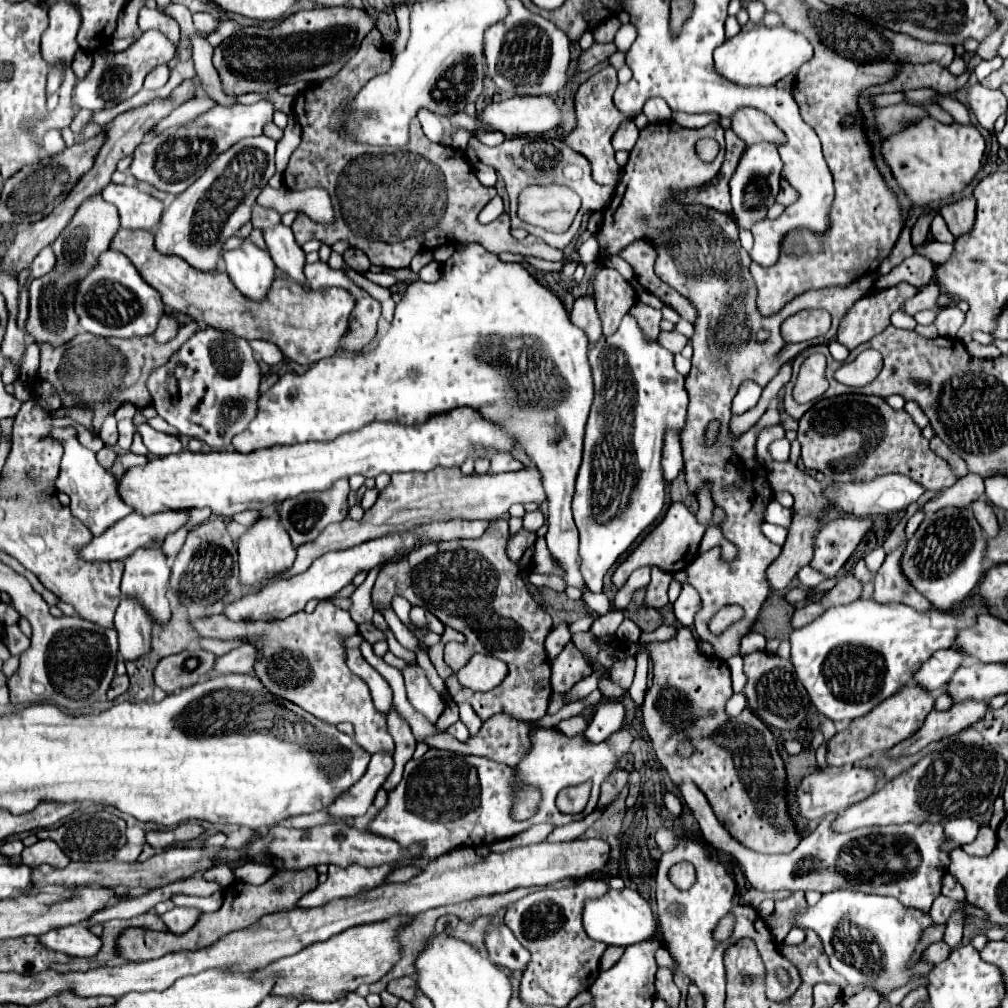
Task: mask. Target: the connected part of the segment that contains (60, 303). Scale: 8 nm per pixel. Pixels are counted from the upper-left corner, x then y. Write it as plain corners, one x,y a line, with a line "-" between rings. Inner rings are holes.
95,195
93,199
87,199
79,211
77,217
65,227
65,231
57,237
57,241
51,245
53,253
57,257
57,263
53,271
47,275
33,279
29,285
29,317
27,317
27,333
33,337
35,343
43,345
49,343
53,347
59,347
67,341
71,341
77,335
79,317
75,313
75,295
81,279
93,271
99,263
99,255
109,249
113,237
119,231
119,215
117,209
101,199
101,195

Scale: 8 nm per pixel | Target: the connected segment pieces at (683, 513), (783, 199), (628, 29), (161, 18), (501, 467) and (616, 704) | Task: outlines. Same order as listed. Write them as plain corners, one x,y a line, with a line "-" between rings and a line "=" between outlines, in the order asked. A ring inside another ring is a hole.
671,503
671,507
667,509
663,521
661,521
661,523
639,543
639,547
615,569
615,573
613,573
613,583
615,583
617,587
621,587
621,585
629,579
629,575
631,575
635,569
643,567
643,565
651,565
651,567
655,565
655,567
659,567
659,569
663,569
663,571
667,571
667,573
677,573
677,571
685,569
685,567
693,561
693,557
697,557
699,543
701,543
701,539
703,539
705,529
707,529
707,525
699,523
699,521
697,521
697,515
695,515
685,503
=
781,179
781,191
777,195
777,203
783,207
789,207
795,201
797,201
797,191
785,179
=
627,23
627,25
621,25
613,43
617,45
619,51
627,51
631,47
631,43
635,41
635,37
637,37
637,29
631,23
=
143,7
139,11
139,29
141,31
149,31
149,29
159,29
165,31
165,35
169,35
173,39
173,43
179,43
179,25
175,19
159,13
157,9
147,9
=
495,453
489,457
491,459
491,469
489,473
507,473
507,471
519,471
523,467
521,461
517,461
509,453
=
603,697
595,707
593,721
585,729
585,735
593,743
605,741
611,733
615,733
615,731
619,731
619,727
623,727
623,719
625,719
625,707
623,707
621,699

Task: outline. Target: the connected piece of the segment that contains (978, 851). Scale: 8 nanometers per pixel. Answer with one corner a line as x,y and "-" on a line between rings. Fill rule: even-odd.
981,827
977,839
965,845
965,853
969,855
989,855
993,849
995,849
995,831
991,827

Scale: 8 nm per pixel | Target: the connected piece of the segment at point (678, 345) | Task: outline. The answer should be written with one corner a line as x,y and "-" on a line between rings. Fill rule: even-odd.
663,331
663,333
659,335
659,343
661,343
667,351
671,351
673,355
675,355
675,353
681,353
681,349
685,347
687,341
689,341
689,339
687,339
685,335
681,335
679,331
671,331
671,333
665,333
665,331

